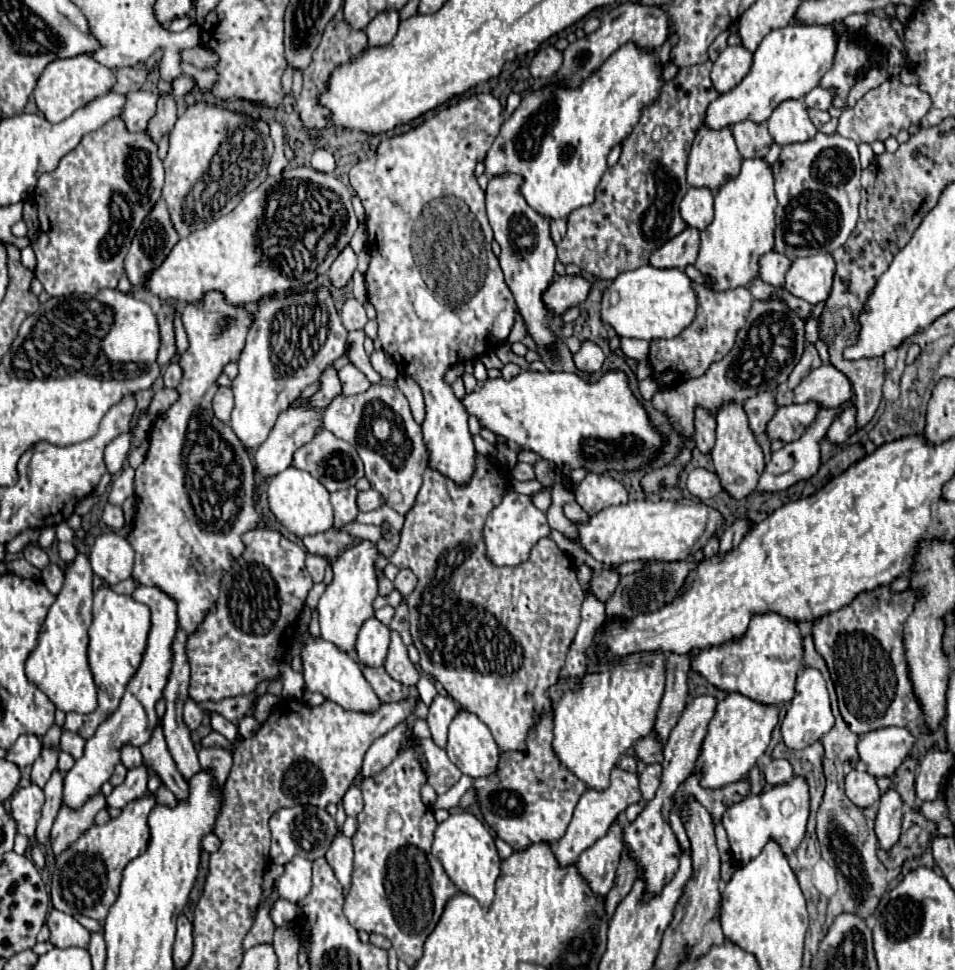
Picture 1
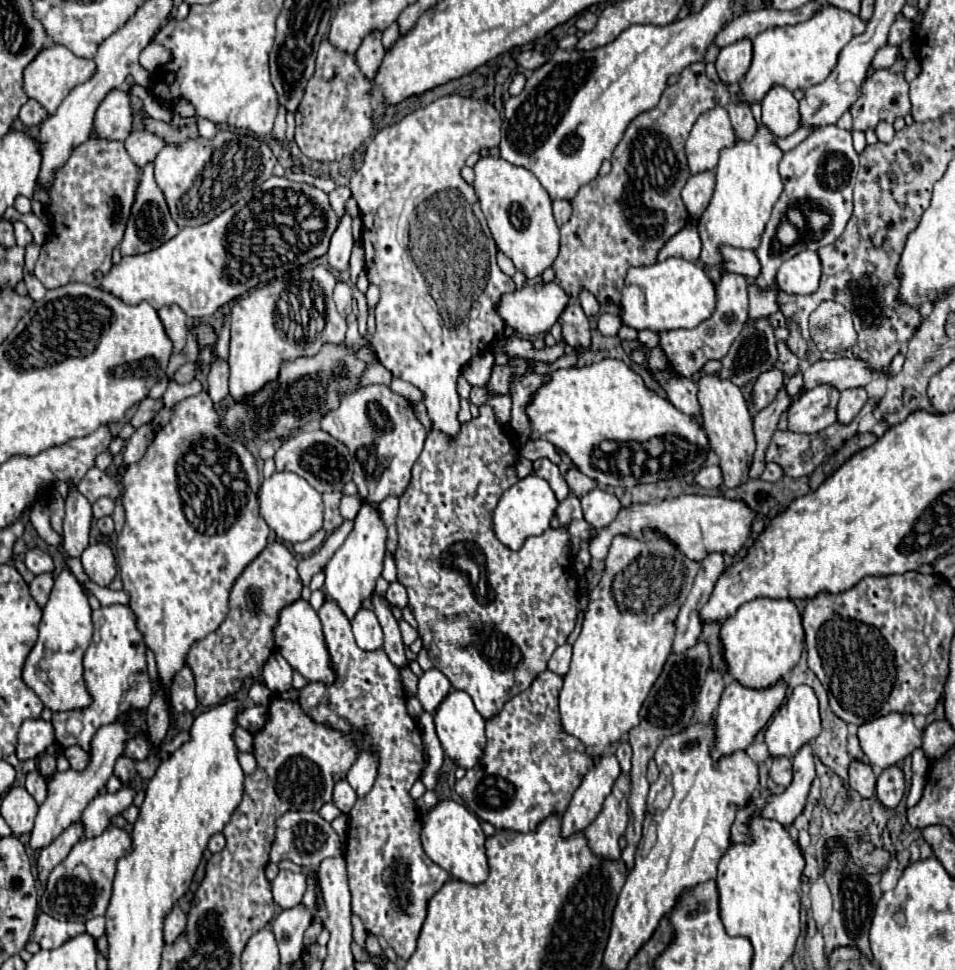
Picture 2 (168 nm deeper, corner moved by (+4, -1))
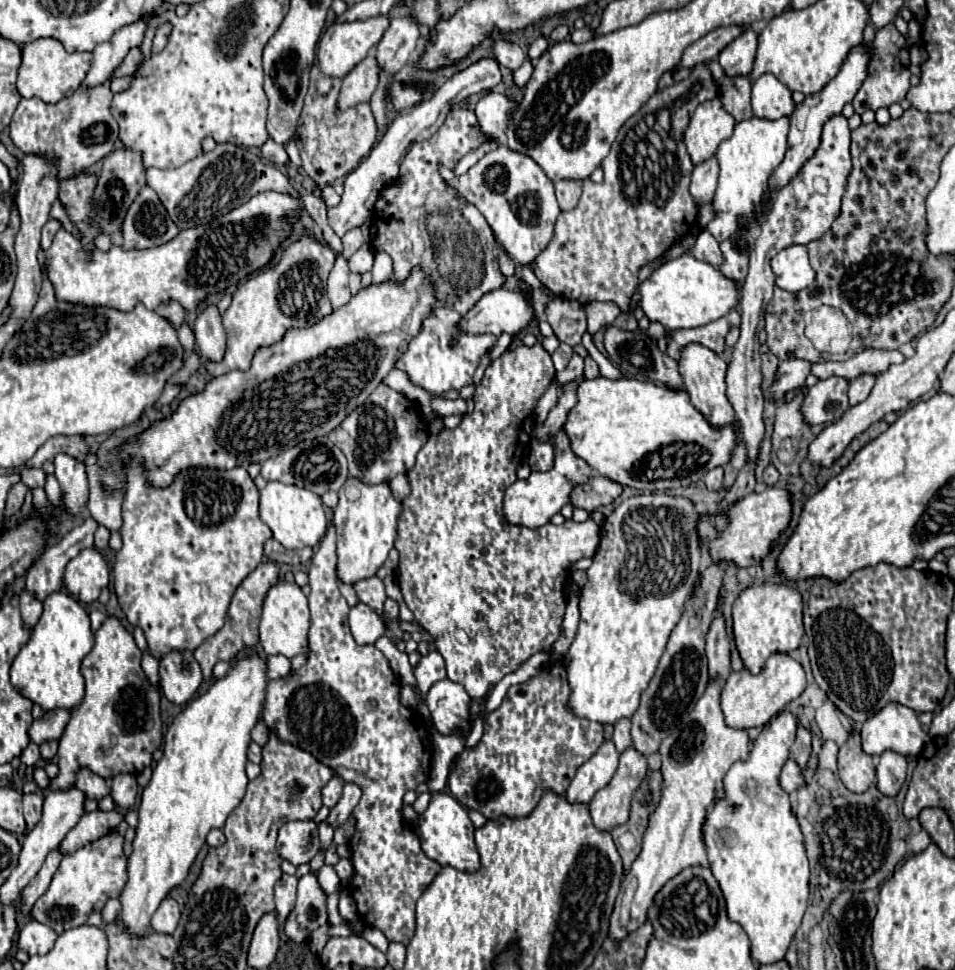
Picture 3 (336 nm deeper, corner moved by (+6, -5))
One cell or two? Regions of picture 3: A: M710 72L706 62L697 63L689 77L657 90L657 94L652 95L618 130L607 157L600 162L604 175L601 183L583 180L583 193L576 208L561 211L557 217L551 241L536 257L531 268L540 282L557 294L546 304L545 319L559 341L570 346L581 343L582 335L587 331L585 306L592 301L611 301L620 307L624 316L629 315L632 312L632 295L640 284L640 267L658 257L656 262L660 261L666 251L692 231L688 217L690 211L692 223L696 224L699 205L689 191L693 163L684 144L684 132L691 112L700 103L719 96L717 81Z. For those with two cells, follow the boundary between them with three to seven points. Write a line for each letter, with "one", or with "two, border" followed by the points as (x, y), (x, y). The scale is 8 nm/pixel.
A: two, border (557, 296), (577, 300), (584, 306)

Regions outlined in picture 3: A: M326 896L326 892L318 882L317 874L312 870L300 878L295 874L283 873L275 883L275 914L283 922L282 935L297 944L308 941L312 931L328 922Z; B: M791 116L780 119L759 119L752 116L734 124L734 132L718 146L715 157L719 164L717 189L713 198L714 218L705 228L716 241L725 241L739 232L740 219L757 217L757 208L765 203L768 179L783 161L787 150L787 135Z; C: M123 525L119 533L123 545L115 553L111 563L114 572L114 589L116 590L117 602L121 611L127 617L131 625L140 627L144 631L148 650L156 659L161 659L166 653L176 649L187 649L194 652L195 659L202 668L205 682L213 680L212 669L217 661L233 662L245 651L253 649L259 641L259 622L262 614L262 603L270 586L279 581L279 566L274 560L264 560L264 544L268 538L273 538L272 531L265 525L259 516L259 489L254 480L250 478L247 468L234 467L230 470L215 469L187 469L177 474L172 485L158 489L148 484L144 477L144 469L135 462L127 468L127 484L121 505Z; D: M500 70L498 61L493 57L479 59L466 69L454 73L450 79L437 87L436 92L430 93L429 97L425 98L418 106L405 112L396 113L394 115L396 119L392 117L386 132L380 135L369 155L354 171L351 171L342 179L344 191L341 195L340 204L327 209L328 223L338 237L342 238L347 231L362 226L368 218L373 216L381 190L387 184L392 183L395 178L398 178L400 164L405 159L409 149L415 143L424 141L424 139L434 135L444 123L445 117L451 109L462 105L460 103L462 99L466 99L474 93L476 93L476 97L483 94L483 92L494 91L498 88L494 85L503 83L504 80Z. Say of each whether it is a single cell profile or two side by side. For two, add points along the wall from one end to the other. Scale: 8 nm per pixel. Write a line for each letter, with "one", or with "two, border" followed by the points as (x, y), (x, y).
A: two, border (298, 878), (295, 903), (282, 921)
B: one
C: two, border (264, 560), (235, 588), (229, 600), (225, 619), (221, 627), (210, 634), (194, 651)
D: one

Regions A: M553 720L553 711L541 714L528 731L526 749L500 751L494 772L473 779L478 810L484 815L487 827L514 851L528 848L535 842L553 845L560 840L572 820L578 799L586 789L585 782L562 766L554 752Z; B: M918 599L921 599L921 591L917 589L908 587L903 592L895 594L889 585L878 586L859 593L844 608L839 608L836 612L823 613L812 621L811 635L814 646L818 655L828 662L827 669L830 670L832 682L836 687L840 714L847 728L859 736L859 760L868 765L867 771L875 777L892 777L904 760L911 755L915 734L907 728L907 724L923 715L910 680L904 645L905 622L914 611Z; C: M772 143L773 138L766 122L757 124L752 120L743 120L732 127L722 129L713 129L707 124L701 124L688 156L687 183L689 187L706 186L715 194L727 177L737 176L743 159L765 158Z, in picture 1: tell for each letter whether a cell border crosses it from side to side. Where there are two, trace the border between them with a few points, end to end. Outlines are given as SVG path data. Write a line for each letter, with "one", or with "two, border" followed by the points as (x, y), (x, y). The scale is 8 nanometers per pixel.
A: one
B: two, border (906, 727), (886, 725), (870, 729), (859, 737)
C: two, border (731, 127), (731, 134), (737, 150), (743, 158)

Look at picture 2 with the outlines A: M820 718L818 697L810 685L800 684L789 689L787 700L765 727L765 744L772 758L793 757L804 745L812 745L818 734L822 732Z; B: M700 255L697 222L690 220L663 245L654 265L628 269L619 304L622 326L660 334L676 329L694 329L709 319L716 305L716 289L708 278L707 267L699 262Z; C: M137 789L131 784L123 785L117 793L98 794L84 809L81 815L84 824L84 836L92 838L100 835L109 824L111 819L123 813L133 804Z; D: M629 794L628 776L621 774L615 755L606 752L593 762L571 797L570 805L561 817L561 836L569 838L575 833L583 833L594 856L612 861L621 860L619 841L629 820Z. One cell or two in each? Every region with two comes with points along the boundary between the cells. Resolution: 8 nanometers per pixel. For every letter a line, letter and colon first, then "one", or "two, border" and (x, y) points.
A: one
B: two, border (657, 262), (668, 257), (685, 258), (698, 262)
C: one
D: two, border (620, 773), (611, 791), (602, 801), (601, 809), (583, 832)

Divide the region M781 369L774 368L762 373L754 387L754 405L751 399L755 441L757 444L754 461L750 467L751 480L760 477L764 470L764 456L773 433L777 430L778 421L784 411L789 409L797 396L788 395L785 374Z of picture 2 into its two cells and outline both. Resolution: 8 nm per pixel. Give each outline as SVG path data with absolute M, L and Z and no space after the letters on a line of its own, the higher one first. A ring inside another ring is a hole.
M778 368L771 369L762 373L756 382L751 383L751 387L754 387L754 405L751 399L752 413L759 413L772 403L782 384L786 382L782 372Z
M782 384L782 388L779 389L776 397L767 405L765 409L762 409L759 413L753 413L753 425L755 433L755 441L757 444L754 461L750 467L749 476L751 480L760 477L760 474L764 470L764 456L767 451L767 447L770 444L773 433L777 430L778 421L784 411L789 409L793 401L797 399L797 396L788 395L786 385Z

